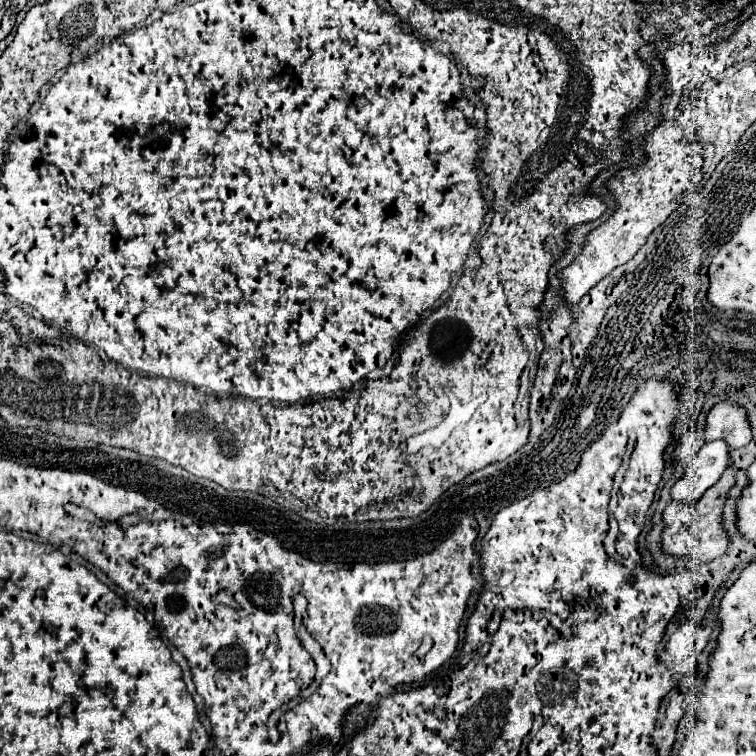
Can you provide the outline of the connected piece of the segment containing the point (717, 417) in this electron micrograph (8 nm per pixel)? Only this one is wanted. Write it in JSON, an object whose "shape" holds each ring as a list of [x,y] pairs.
{"shape":[[[728,402],[716,404],[706,416],[704,436],[706,442],[724,440],[732,450],[746,446],[752,440],[746,410],[740,406],[732,406]]]}

